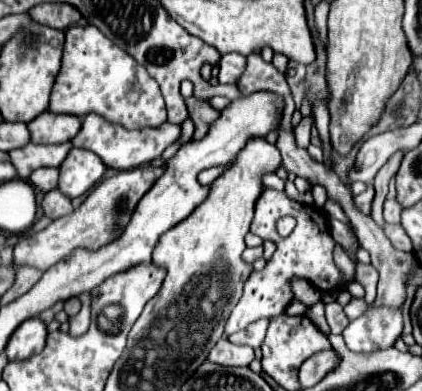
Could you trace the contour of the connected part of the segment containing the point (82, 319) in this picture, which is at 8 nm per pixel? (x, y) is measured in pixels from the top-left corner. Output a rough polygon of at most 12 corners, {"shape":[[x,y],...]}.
{"shape":[[83,294],[81,312],[69,318],[69,334],[81,336],[89,328],[91,296]]}

